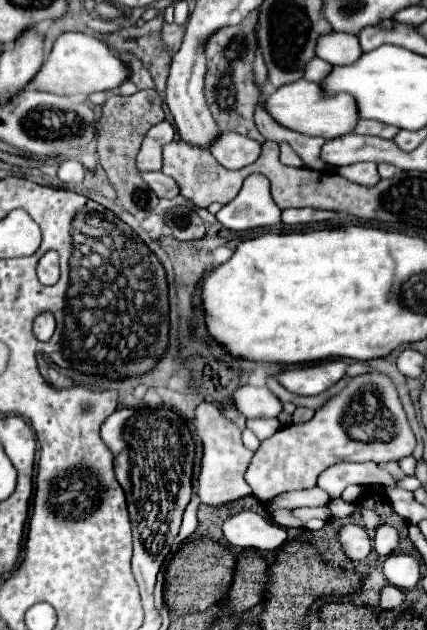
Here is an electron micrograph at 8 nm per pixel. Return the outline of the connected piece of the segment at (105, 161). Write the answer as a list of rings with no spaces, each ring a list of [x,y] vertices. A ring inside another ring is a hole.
[[[145,89],[139,91],[131,97],[121,97],[121,95],[109,95],[105,105],[103,105],[103,115],[101,115],[101,131],[99,131],[99,159],[101,167],[105,169],[111,187],[117,191],[117,201],[127,209],[131,215],[139,213],[151,213],[153,205],[157,207],[159,199],[157,195],[153,197],[153,191],[149,191],[147,183],[141,179],[141,171],[135,165],[135,157],[139,153],[141,141],[145,133],[161,123],[165,119],[163,113],[163,97],[155,89]]]

